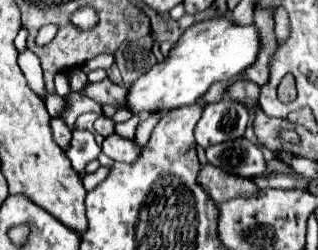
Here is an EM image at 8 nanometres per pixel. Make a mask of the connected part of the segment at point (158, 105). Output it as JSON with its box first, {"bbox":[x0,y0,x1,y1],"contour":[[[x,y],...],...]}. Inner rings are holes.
{"bbox":[125,16,261,116],"contour":[[[229,16],[195,22],[183,32],[163,62],[157,62],[131,84],[125,108],[133,116],[139,116],[143,112],[163,112],[195,104],[211,84],[227,82],[229,78],[245,72],[255,62],[259,48],[261,40],[255,26],[235,26]]]}

